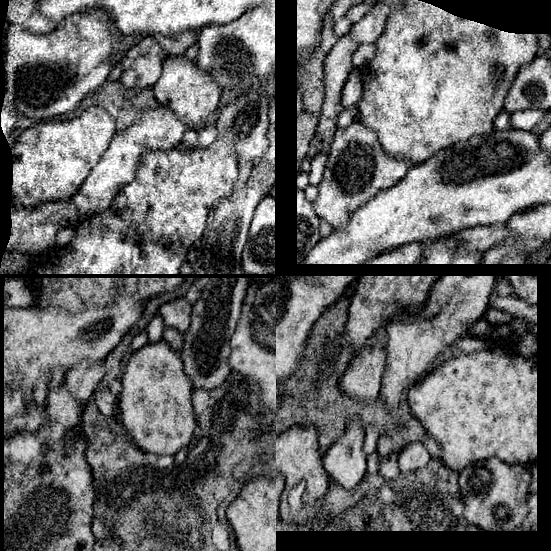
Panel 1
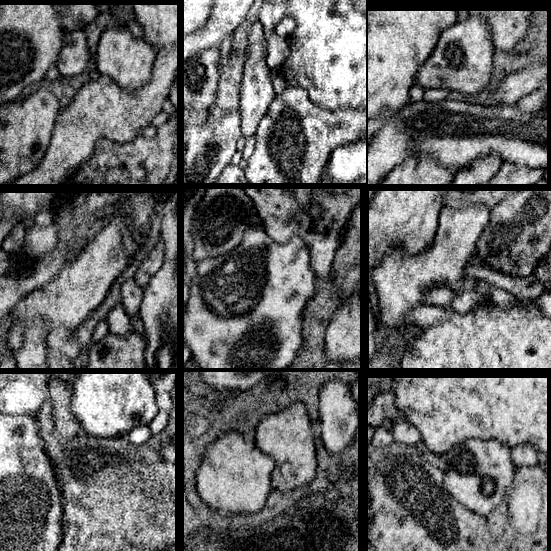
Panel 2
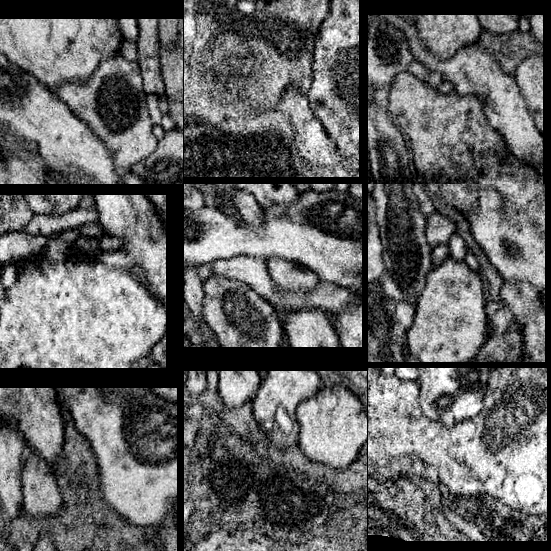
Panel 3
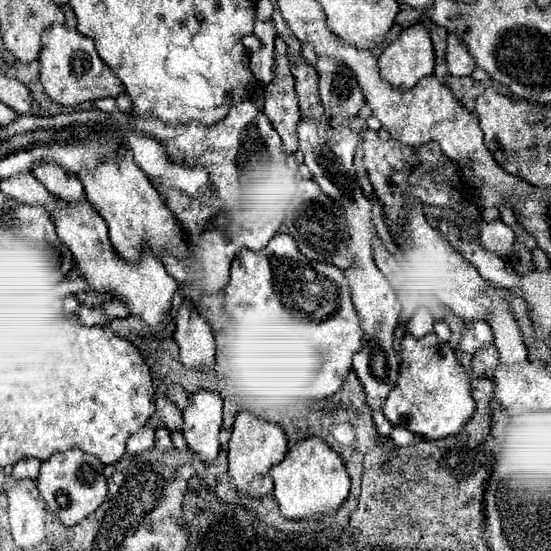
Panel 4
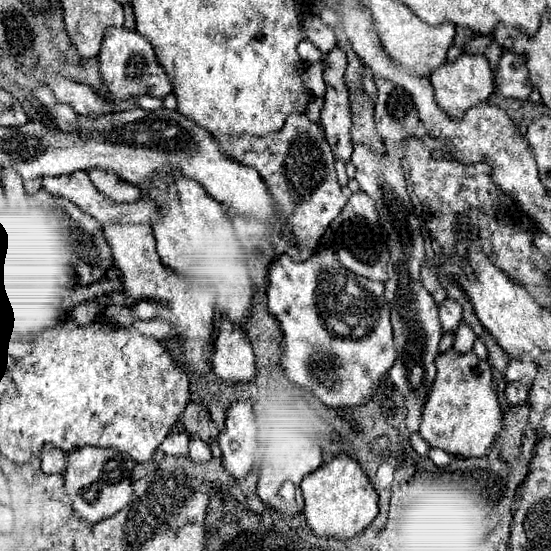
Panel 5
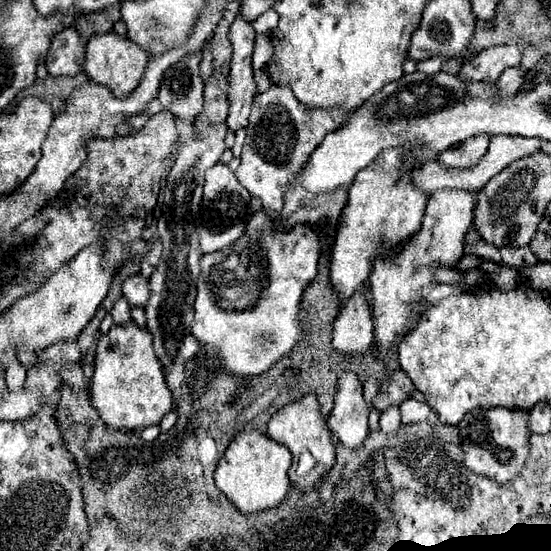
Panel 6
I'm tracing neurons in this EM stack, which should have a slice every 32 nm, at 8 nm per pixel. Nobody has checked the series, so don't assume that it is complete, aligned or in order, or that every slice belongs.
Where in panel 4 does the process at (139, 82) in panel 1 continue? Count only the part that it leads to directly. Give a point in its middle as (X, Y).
(460, 64)

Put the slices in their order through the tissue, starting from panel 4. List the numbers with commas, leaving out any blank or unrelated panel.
4, 2, 5, 6, 3, 1

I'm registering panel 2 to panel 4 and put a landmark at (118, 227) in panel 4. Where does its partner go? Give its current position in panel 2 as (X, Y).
(427, 216)

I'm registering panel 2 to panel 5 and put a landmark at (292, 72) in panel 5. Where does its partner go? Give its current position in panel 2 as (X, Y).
(300, 45)

